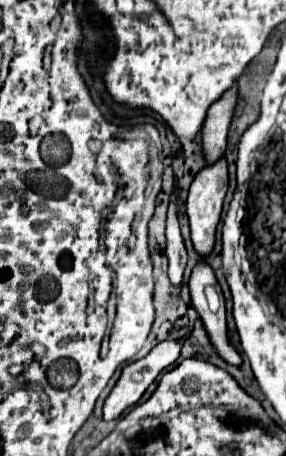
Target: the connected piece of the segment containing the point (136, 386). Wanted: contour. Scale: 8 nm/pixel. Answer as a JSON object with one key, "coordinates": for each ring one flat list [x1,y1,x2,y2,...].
{"coordinates":[[161,341,157,343,149,355,139,361,129,363,123,371,115,387,103,405,103,419,113,421,125,413,125,409,137,405,145,389,157,379,157,375,173,365,179,357,181,345,177,341]]}

